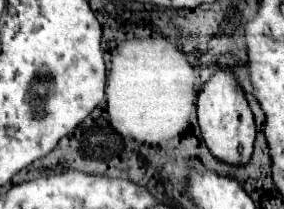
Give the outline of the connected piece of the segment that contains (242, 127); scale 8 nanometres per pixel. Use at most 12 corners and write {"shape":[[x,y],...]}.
{"shape":[[232,70],[198,96],[206,146],[230,166],[250,162],[256,126]]}

